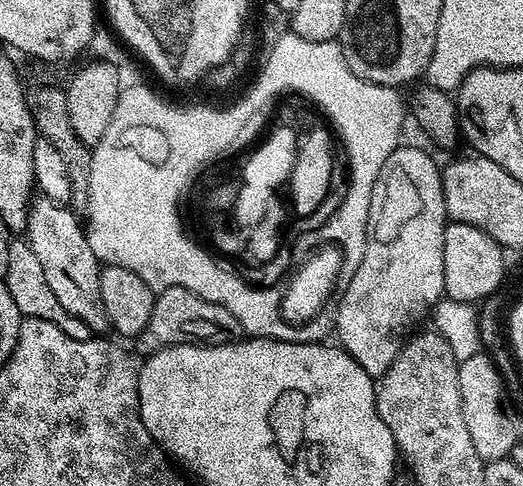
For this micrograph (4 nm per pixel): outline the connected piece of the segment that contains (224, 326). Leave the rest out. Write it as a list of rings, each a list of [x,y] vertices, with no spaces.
[[[170,287],[156,293],[154,311],[150,311],[150,323],[135,338],[135,352],[140,355],[157,353],[166,347],[207,343],[218,345],[229,341],[239,341],[245,336],[244,328],[226,311],[226,307],[218,307],[218,303],[210,303],[194,291],[186,291],[186,287]]]

